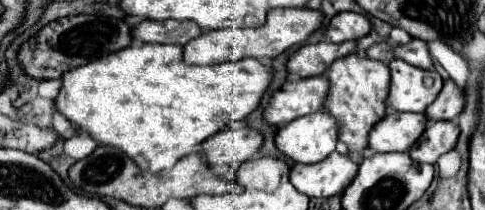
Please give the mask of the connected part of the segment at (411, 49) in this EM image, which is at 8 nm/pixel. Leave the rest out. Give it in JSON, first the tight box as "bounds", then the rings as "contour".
{"bounds":[393,39,433,69],"contour":[[[411,39],[405,45],[395,45],[393,53],[395,53],[395,57],[407,61],[409,65],[417,65],[421,69],[429,69],[433,65],[429,51],[427,51],[427,43],[421,39]]]}

